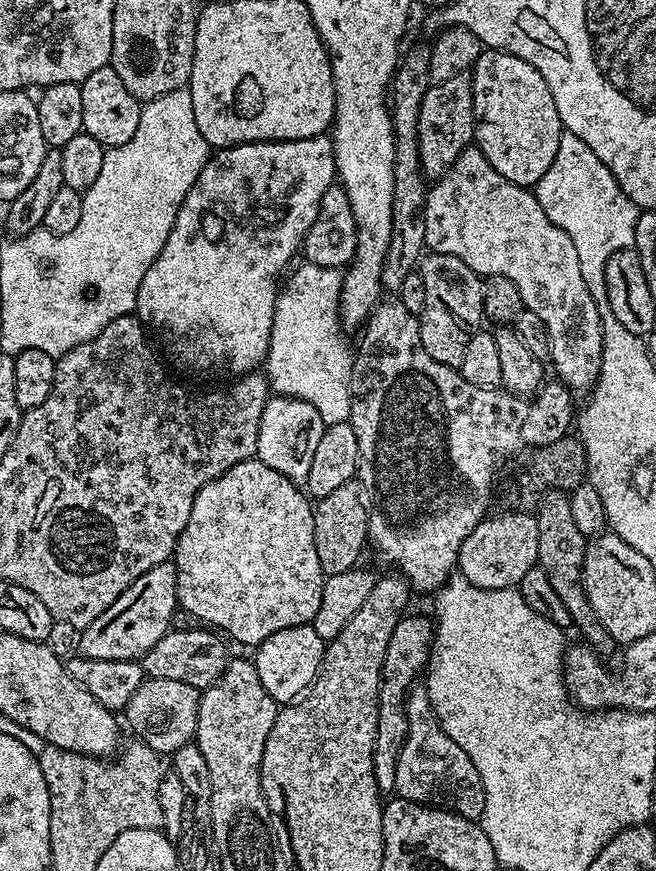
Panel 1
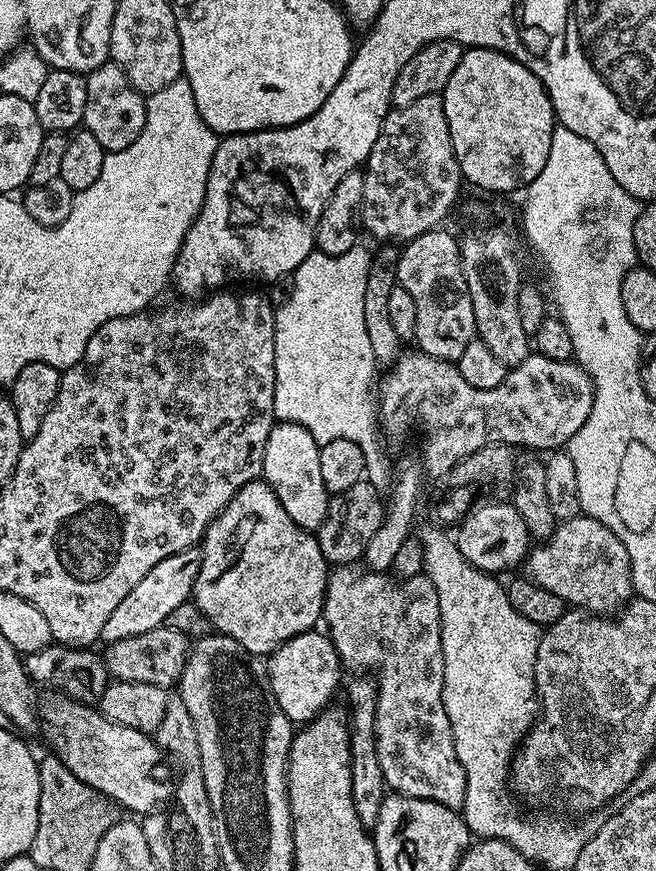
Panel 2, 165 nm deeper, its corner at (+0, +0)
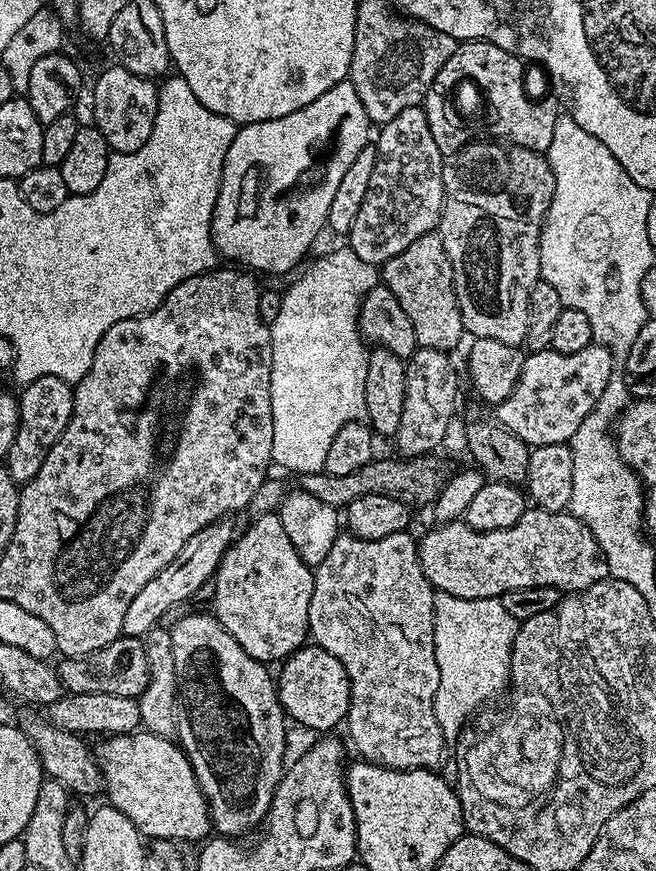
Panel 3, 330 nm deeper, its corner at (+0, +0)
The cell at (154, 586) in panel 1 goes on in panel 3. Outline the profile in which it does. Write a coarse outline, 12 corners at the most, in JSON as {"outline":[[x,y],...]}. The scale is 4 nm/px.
{"outline":[[232,522],[198,530],[138,590],[123,635],[142,638],[186,603],[234,539]]}

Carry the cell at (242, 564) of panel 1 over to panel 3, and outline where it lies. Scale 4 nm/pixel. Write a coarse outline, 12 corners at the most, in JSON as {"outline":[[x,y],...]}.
{"outline":[[279,515],[218,566],[214,615],[250,658],[309,639],[314,572]]}

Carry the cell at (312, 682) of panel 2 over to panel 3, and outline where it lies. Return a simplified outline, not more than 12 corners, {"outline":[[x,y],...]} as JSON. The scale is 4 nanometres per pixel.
{"outline":[[305,646],[278,672],[280,705],[324,734],[347,717],[348,675]]}

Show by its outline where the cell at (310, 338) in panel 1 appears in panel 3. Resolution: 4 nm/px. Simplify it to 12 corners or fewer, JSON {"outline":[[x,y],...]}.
{"outline":[[341,246],[270,326],[272,462],[324,471],[367,421],[360,307],[377,265]]}

